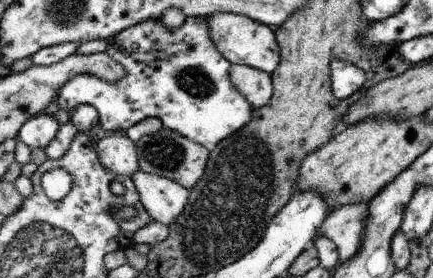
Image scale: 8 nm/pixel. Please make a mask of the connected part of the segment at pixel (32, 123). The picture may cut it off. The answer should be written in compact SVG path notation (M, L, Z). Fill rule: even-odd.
M41 113L23 124L16 137L29 149L45 149L55 139L59 129L55 117Z

